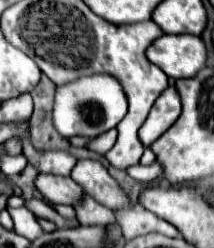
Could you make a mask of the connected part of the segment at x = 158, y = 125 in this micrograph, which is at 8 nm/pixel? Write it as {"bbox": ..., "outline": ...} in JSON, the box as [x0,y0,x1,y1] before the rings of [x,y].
{"bbox":[138,86,182,146],"outline":[[[168,86],[158,100],[154,102],[146,122],[142,124],[138,136],[144,146],[150,146],[154,140],[158,140],[180,116],[182,104],[180,104],[180,94],[176,92],[174,86]]]}

